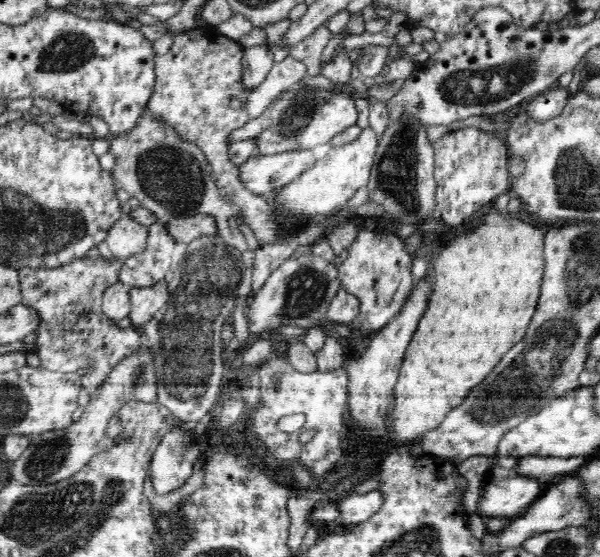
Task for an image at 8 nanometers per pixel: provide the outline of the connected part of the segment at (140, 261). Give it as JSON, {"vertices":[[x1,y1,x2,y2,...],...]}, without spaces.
{"vertices":[[156,220,148,228,148,242,143,253,124,260,119,282,130,287,152,287,172,272,172,254,176,241,168,232,166,222]]}

